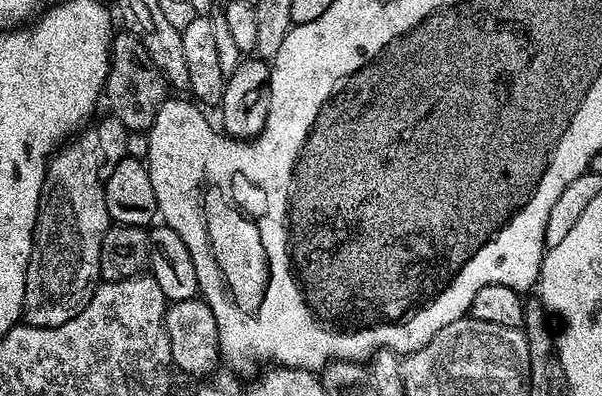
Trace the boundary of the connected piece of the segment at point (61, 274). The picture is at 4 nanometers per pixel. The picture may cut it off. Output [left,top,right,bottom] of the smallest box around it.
[22,130,112,328]

